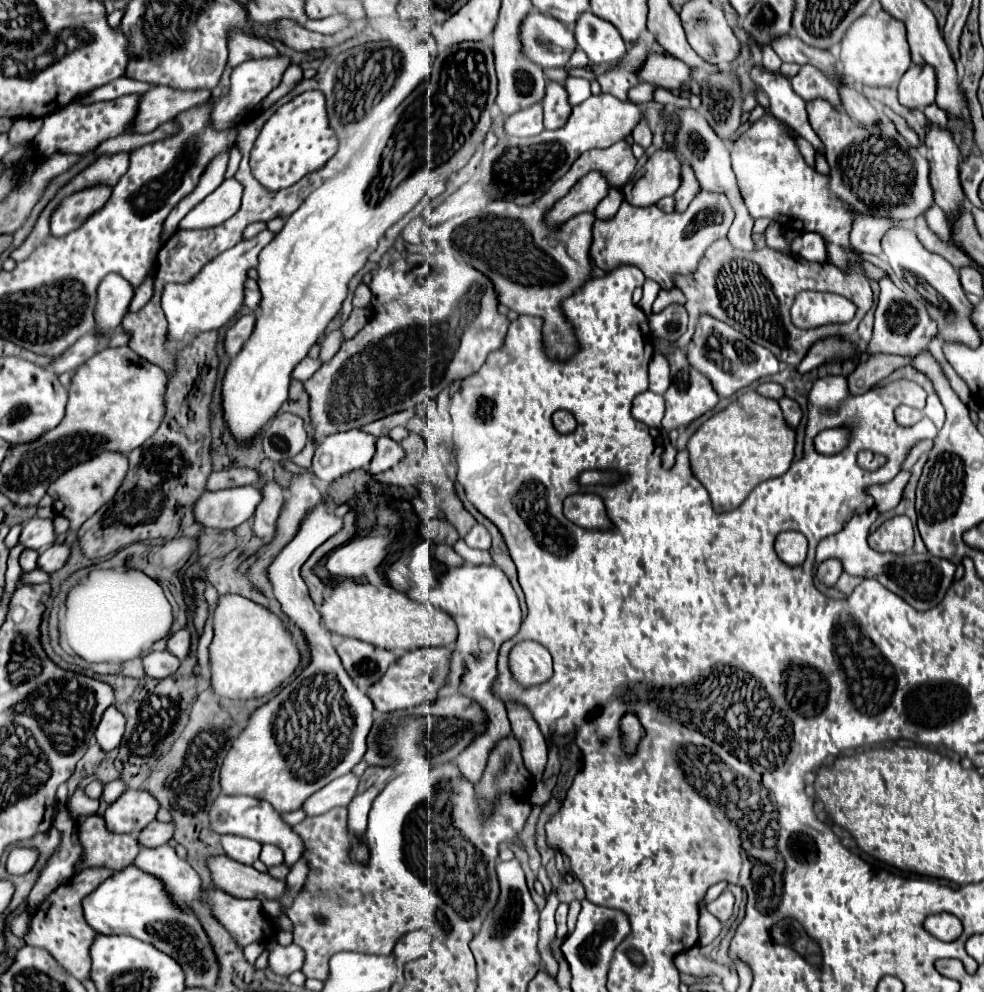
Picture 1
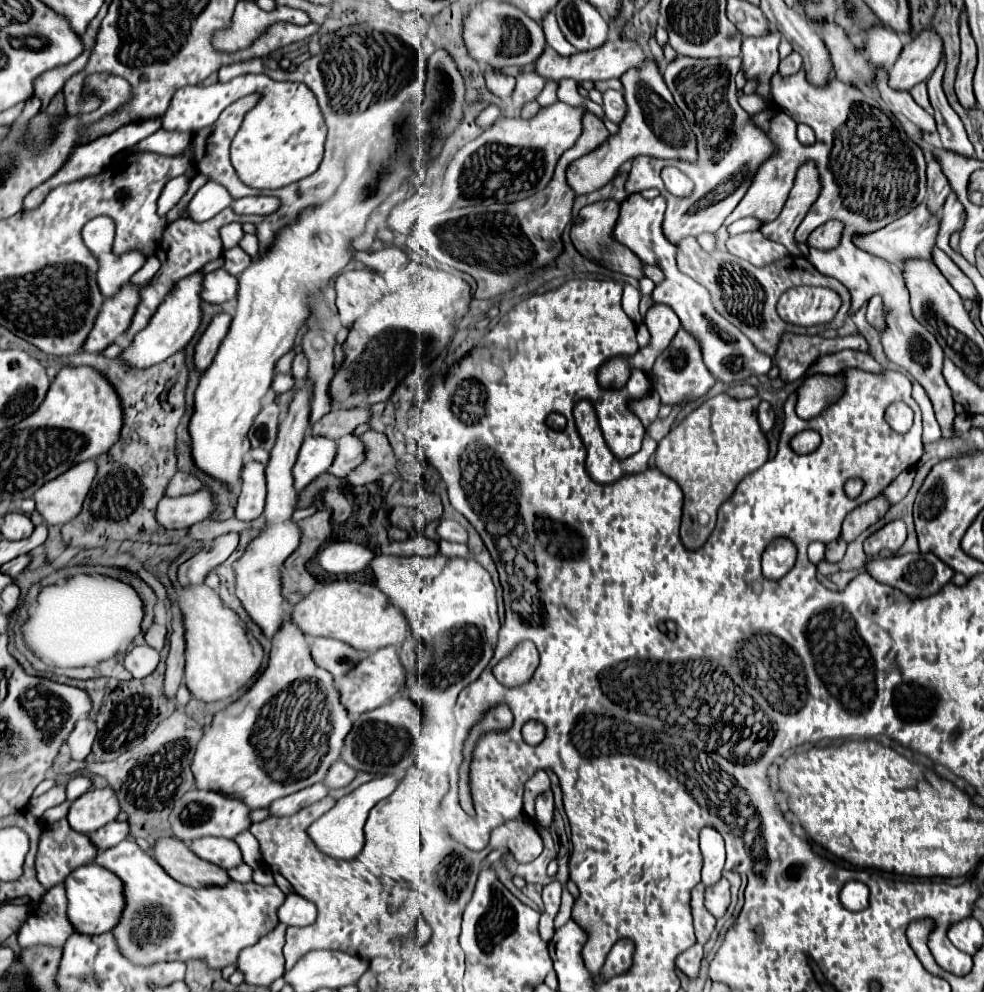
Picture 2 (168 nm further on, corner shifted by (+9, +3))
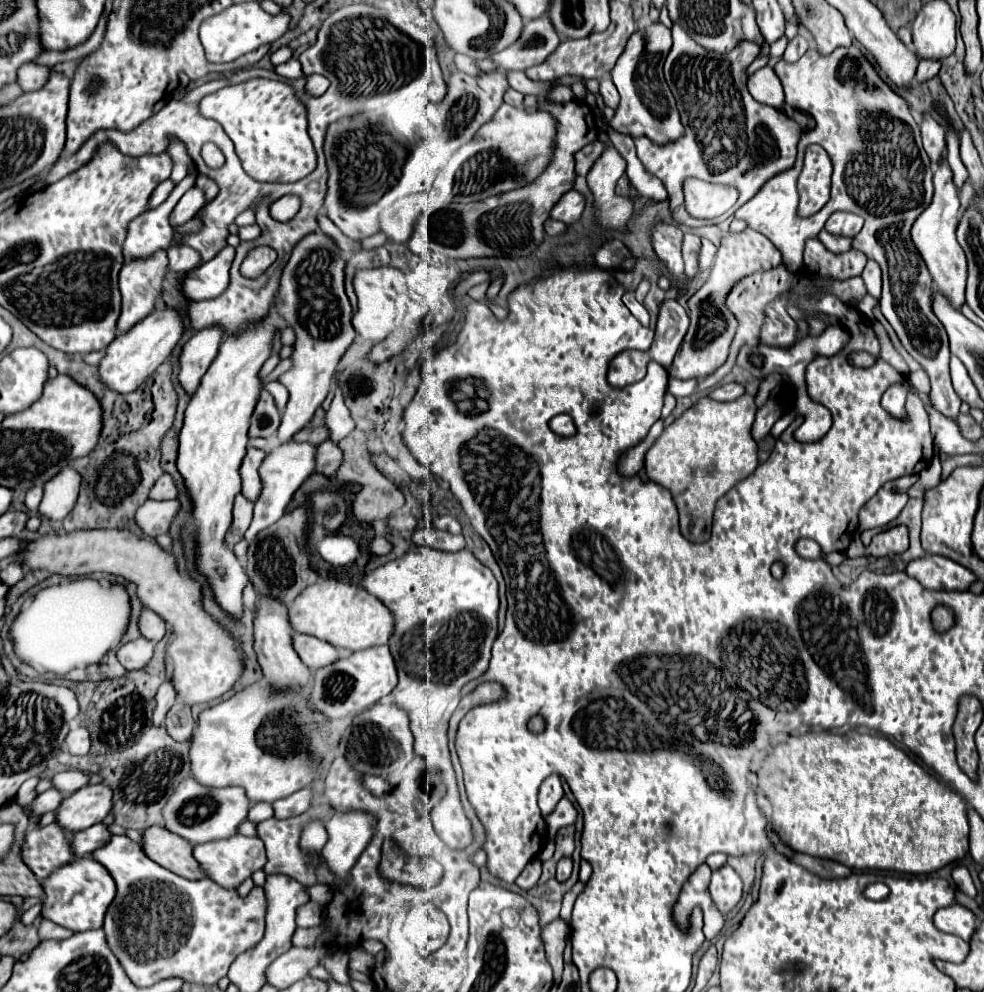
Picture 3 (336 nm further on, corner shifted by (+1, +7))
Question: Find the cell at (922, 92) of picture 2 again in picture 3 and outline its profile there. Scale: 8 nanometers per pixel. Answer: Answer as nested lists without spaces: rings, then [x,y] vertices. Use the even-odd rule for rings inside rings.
[[[921,59],[919,67],[917,67],[917,81],[927,81],[931,77],[935,77],[941,69],[941,61],[933,61],[933,59]]]

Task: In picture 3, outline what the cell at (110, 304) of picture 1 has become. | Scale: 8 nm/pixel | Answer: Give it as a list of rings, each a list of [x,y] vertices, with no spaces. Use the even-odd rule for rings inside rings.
[[[187,175],[181,183],[175,185],[171,195],[155,209],[141,213],[127,227],[127,239],[123,243],[125,257],[149,257],[159,249],[167,249],[171,245],[173,227],[169,223],[169,213],[181,199],[181,195],[195,185],[195,175]]]

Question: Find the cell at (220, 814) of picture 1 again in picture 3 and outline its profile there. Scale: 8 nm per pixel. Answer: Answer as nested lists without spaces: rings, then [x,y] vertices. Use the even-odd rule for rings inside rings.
[[[187,777],[175,787],[173,795],[167,799],[163,807],[163,819],[165,819],[165,827],[171,833],[181,835],[191,845],[199,845],[199,843],[219,841],[235,835],[239,823],[247,819],[249,805],[251,805],[249,799],[239,787],[213,789],[213,787],[199,785],[193,777]]]

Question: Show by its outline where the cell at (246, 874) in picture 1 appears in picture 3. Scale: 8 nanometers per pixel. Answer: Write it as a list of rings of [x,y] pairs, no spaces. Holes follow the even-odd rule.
[[[159,825],[145,829],[141,847],[145,847],[145,855],[159,863],[161,867],[185,879],[203,879],[203,871],[199,869],[191,853],[193,847],[183,837],[171,833],[169,829]]]

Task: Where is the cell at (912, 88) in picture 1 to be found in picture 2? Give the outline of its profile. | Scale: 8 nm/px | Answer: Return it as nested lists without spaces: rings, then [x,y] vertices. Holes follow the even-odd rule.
[[[925,31],[913,37],[889,71],[889,87],[895,91],[911,91],[917,83],[927,81],[939,63],[941,51],[943,41],[935,31]]]

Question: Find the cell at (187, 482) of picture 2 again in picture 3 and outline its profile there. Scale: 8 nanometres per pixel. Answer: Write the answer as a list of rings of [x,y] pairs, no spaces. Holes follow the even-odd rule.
[[[163,473],[157,483],[151,487],[149,491],[149,499],[155,499],[155,501],[165,501],[165,499],[175,499],[177,497],[177,489],[175,489],[175,481],[171,475]]]

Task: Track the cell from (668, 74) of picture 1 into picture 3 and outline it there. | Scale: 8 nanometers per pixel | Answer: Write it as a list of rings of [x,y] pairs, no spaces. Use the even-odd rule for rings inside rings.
[[[543,15],[527,21],[519,39],[503,51],[489,55],[489,59],[501,71],[525,71],[529,65],[543,61],[547,53],[553,53],[555,45],[559,45],[559,39],[561,37],[555,33],[555,29],[551,29],[551,21],[547,21],[547,15]]]

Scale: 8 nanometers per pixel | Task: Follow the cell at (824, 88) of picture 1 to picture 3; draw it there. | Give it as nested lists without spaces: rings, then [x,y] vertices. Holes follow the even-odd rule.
[[[797,33],[797,35],[789,41],[783,59],[785,59],[787,63],[795,63],[795,61],[799,61],[799,59],[805,55],[805,51],[809,49],[809,45],[811,45],[811,43],[809,43],[809,37],[807,37],[805,33]]]

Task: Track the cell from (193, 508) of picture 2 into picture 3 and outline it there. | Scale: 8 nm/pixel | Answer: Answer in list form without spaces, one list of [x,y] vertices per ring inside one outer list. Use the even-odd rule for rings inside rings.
[[[145,501],[135,511],[135,523],[147,537],[157,537],[169,531],[173,517],[179,511],[179,501]]]

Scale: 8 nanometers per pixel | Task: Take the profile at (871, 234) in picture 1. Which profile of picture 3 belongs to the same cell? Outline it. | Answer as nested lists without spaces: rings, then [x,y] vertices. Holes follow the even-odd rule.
[[[945,159],[937,163],[935,175],[933,175],[933,185],[935,195],[931,205],[917,217],[915,229],[911,229],[911,239],[915,241],[915,247],[919,247],[919,253],[933,277],[933,283],[937,291],[951,301],[955,309],[961,309],[965,303],[965,281],[967,281],[967,259],[961,249],[961,245],[955,239],[955,229],[957,229],[957,211],[959,211],[959,197],[957,197],[957,187],[953,183],[953,171]]]

